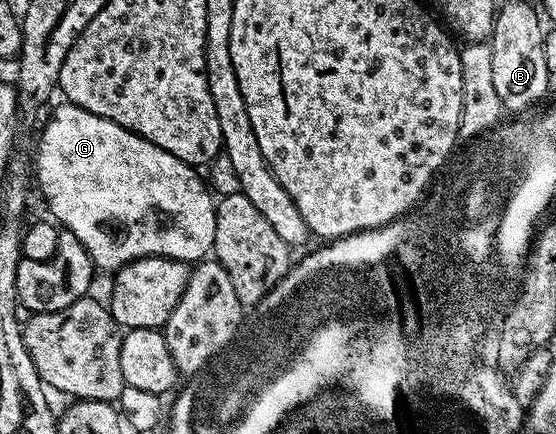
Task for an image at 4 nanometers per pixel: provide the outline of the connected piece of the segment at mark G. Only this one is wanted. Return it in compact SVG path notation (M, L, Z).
M62 103L51 113L51 118L47 121L47 126L43 129L43 134L39 137L39 146L35 149L35 165L33 161L33 177L39 180L39 189L43 192L43 197L47 200L47 205L51 208L50 216L64 230L77 235L77 239L85 247L85 251L91 256L92 262L103 269L118 271L131 261L136 261L138 257L172 257L174 261L186 261L188 263L198 262L206 258L212 252L215 244L215 206L216 202L211 201L211 193L203 189L203 181L198 177L196 170L192 166L185 164L181 159L169 155L161 147L149 143L141 135L113 123L113 119L101 119L101 115L93 115L91 111L85 111L81 107L70 103Z

